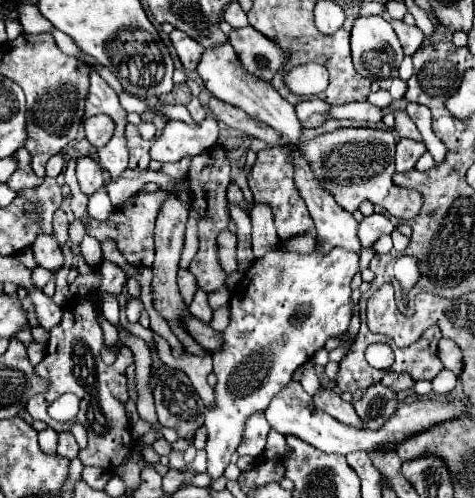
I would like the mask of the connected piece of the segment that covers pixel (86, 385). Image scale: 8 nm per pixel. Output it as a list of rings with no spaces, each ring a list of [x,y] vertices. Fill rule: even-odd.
[[[87,299],[79,303],[75,309],[83,315],[83,319],[73,319],[73,301],[63,307],[63,319],[55,329],[49,331],[49,343],[47,343],[47,355],[43,361],[35,367],[35,373],[51,381],[51,389],[45,395],[39,395],[27,403],[27,411],[33,419],[45,421],[49,427],[53,427],[57,433],[71,431],[69,423],[51,423],[51,417],[47,415],[49,399],[57,399],[59,395],[71,391],[77,393],[81,399],[81,409],[75,417],[75,423],[81,423],[89,435],[89,445],[85,449],[79,449],[79,459],[87,467],[99,467],[105,471],[117,469],[131,453],[133,437],[129,419],[125,415],[125,403],[129,399],[127,395],[127,379],[125,369],[133,363],[133,353],[127,347],[119,347],[115,363],[107,365],[101,359],[101,349],[105,347],[101,327],[97,323],[97,307],[95,303],[89,303]]]

